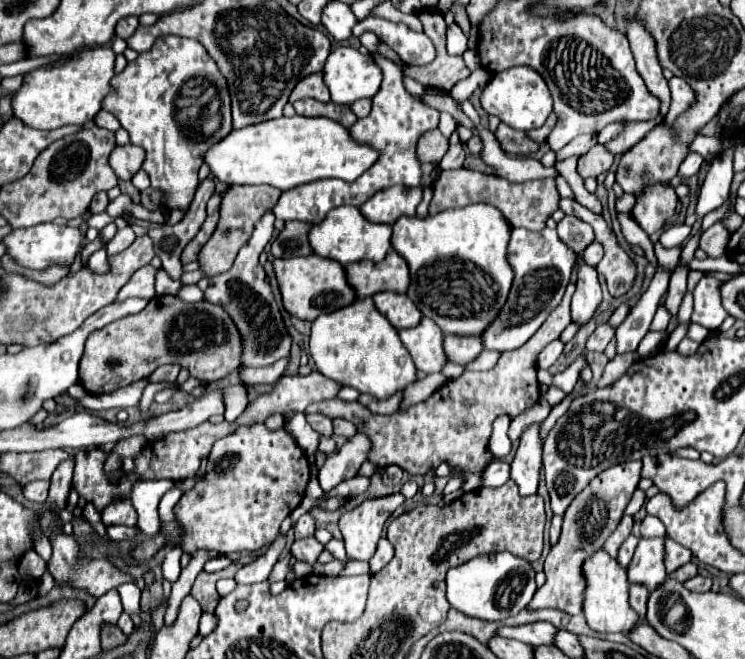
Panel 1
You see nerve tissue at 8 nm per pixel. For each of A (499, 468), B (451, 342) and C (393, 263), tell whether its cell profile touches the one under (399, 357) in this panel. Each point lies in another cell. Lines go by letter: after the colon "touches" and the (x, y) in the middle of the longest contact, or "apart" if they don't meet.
A: apart
B: apart
C: touches (364, 297)

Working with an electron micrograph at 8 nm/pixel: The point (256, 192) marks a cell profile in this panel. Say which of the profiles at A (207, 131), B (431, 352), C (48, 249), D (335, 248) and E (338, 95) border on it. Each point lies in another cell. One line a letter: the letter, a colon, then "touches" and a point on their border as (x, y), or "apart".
A: apart
B: apart
C: apart
D: apart
E: apart

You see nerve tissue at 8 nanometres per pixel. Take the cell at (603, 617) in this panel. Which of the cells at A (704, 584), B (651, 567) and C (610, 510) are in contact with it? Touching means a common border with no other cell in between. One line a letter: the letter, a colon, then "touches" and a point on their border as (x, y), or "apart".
A: apart
B: touches (627, 576)
C: touches (585, 578)

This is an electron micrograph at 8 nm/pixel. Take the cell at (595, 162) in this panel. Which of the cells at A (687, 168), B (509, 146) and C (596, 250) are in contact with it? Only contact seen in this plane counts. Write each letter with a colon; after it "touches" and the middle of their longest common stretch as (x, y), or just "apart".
A: apart
B: apart
C: apart

